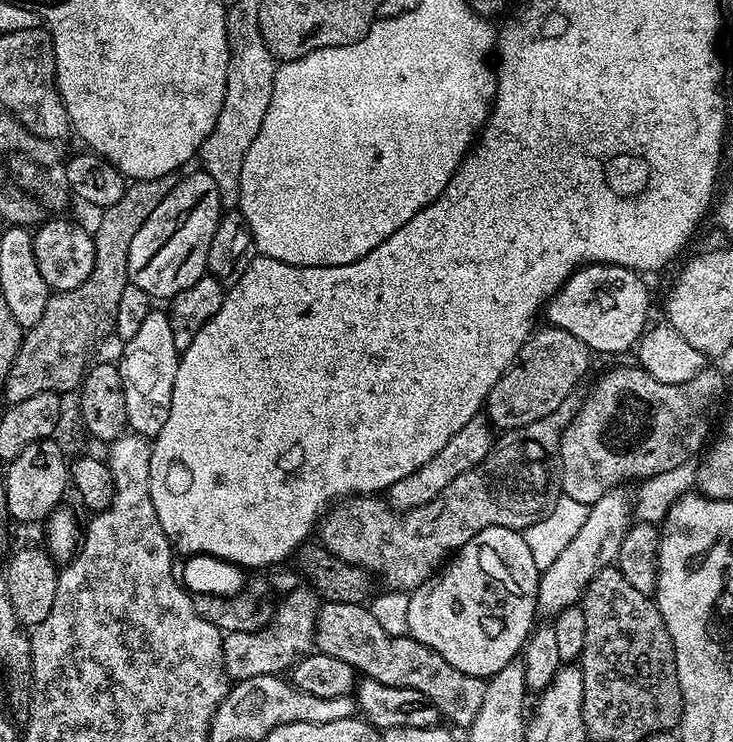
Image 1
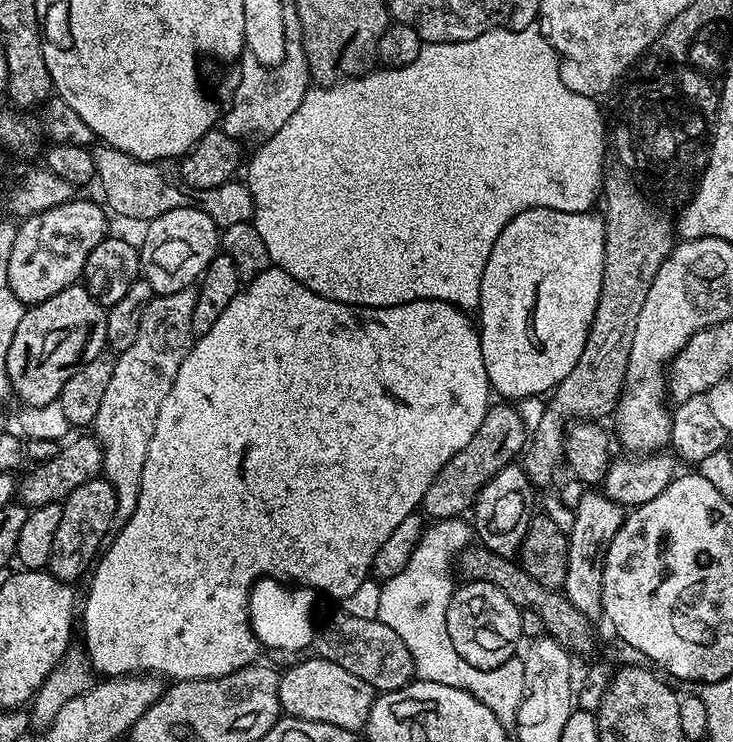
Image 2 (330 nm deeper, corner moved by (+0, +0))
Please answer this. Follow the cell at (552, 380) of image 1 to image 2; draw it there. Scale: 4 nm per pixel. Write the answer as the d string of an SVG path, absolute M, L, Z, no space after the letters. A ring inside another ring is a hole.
M500 402L500 405L489 407L486 418L482 418L482 426L478 426L474 438L442 466L442 470L436 475L436 481L426 490L422 512L425 517L433 521L449 520L452 516L463 517L476 502L476 496L490 482L492 472L502 468L506 464L513 463L516 451L519 453L526 444L526 428L524 432L524 420L515 412L515 407Z

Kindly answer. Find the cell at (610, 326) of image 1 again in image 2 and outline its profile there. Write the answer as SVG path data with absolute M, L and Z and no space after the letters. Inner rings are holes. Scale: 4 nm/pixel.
M531 208L518 214L498 234L498 242L494 242L494 250L490 250L490 258L486 261L486 270L482 270L482 290L480 291L480 307L478 309L478 331L482 346L482 362L486 362L486 374L493 393L496 392L508 402L524 400L527 396L540 396L551 393L574 370L578 358L582 358L582 350L586 346L586 338L590 334L590 326L598 310L598 298L602 294L602 274L604 273L604 221L599 215L592 216L586 212L559 212L549 208Z

